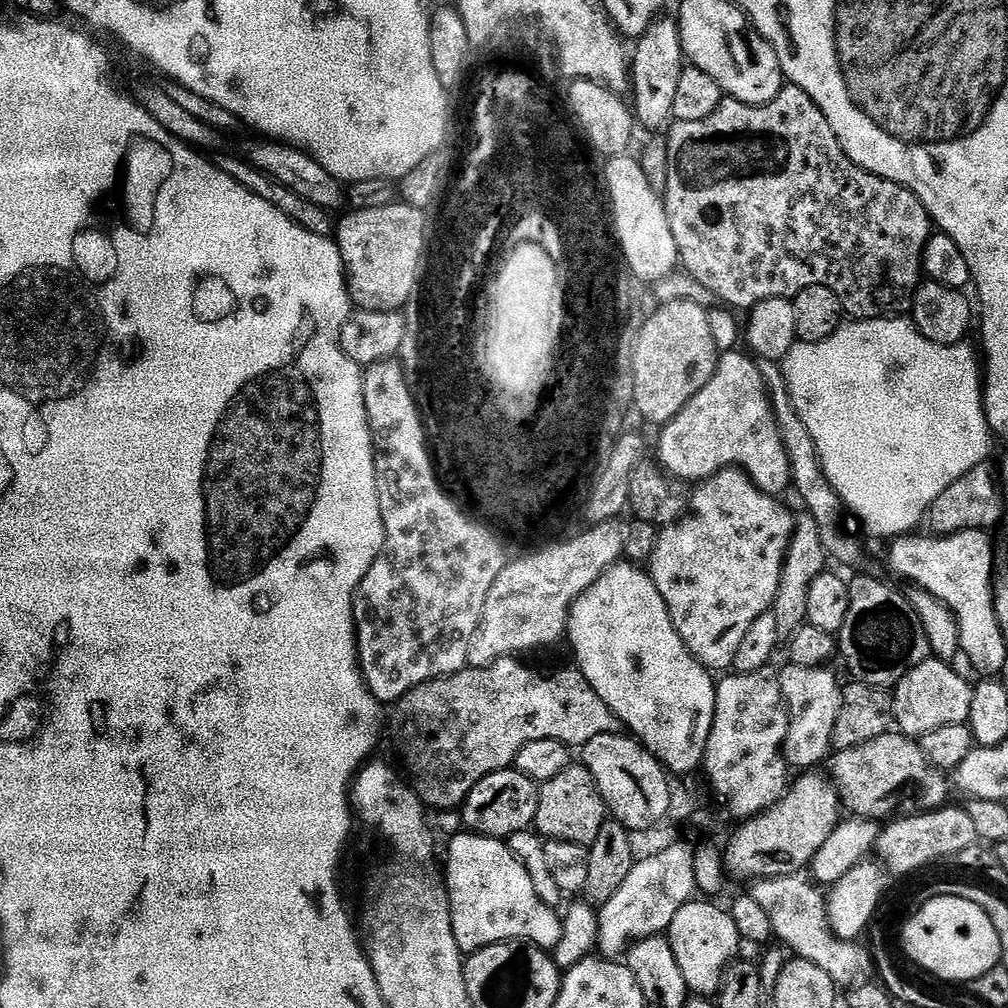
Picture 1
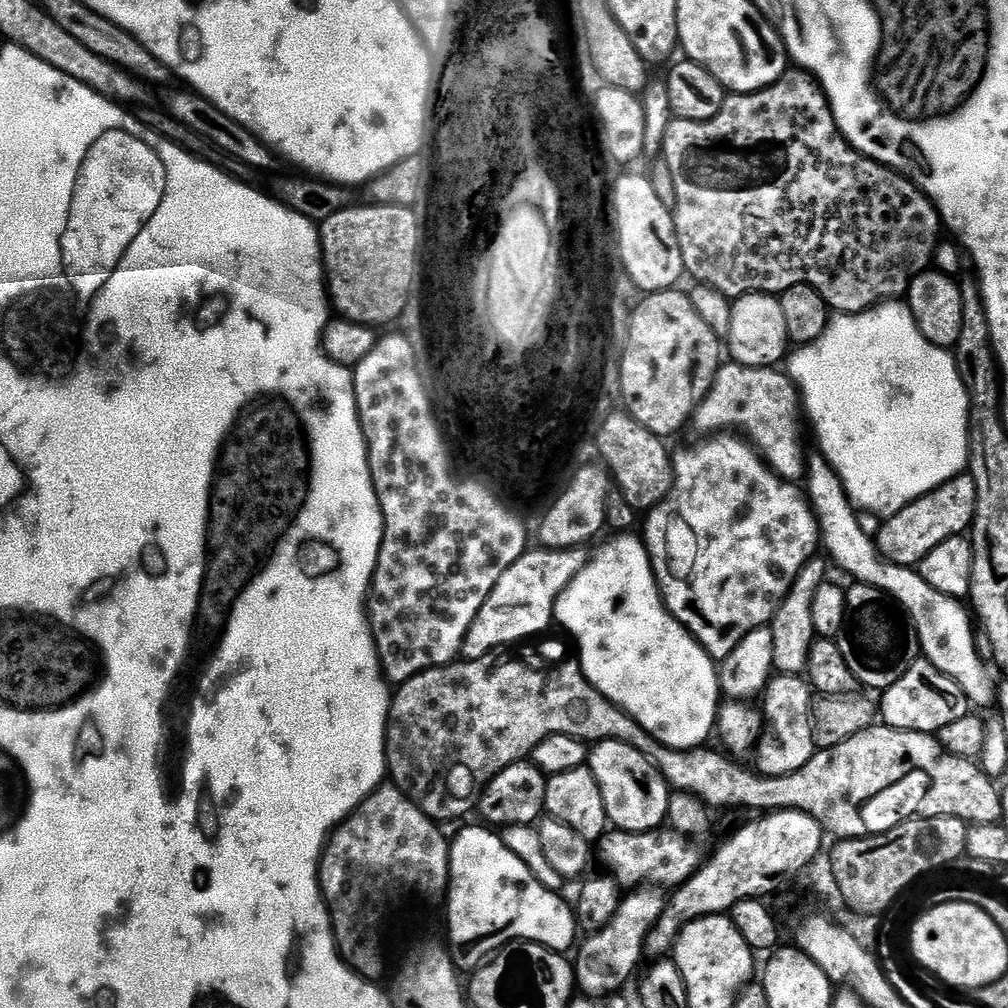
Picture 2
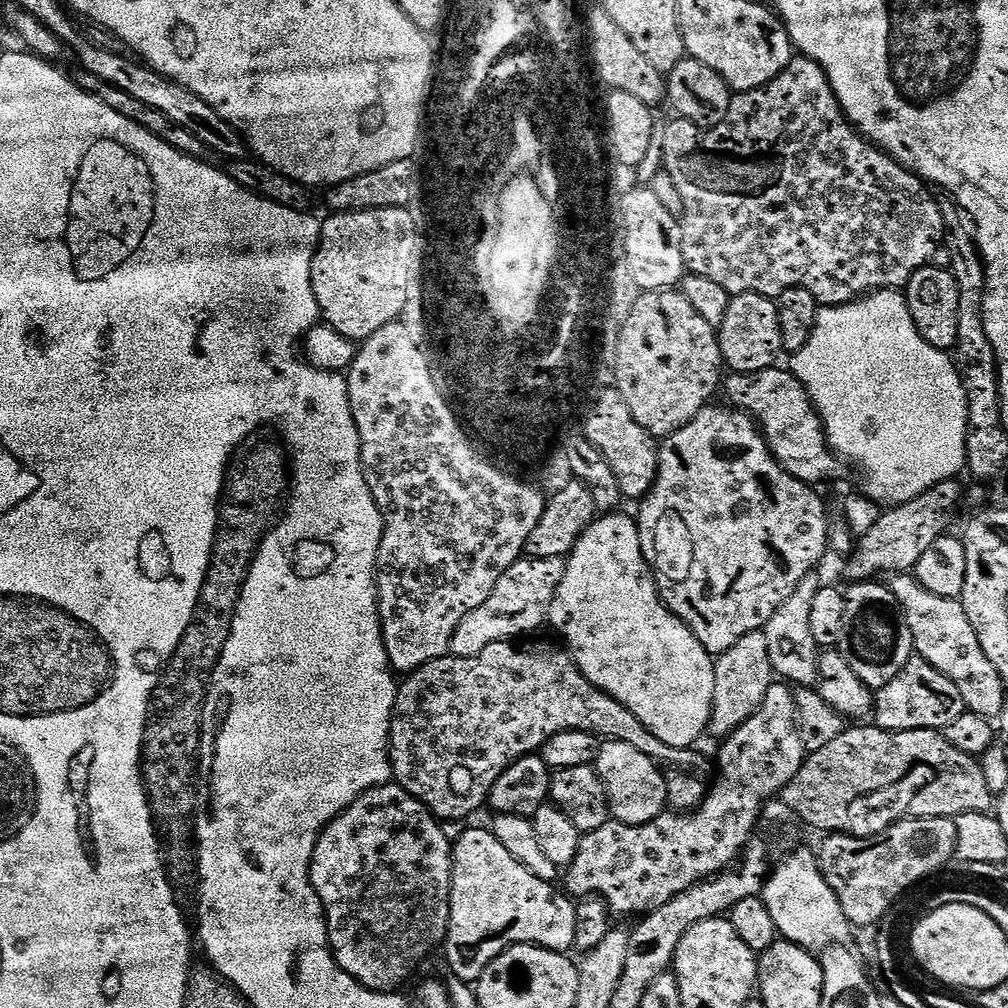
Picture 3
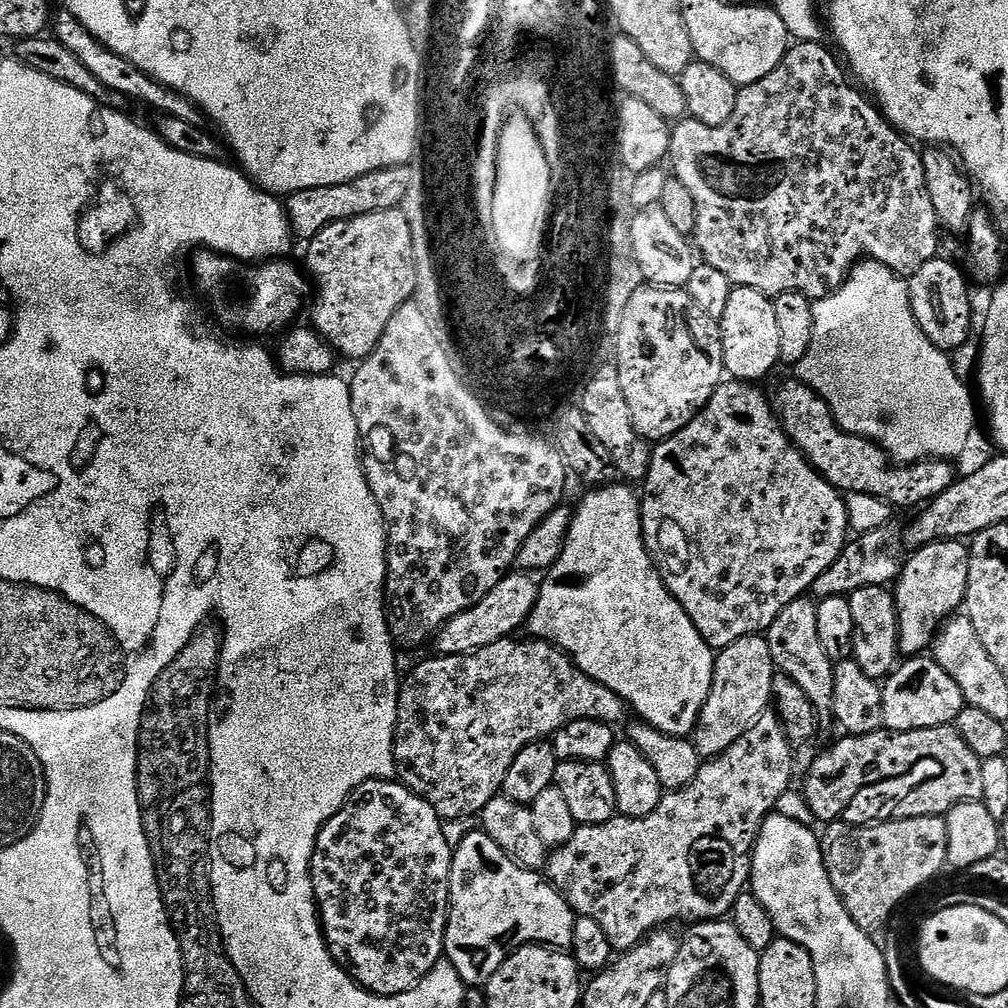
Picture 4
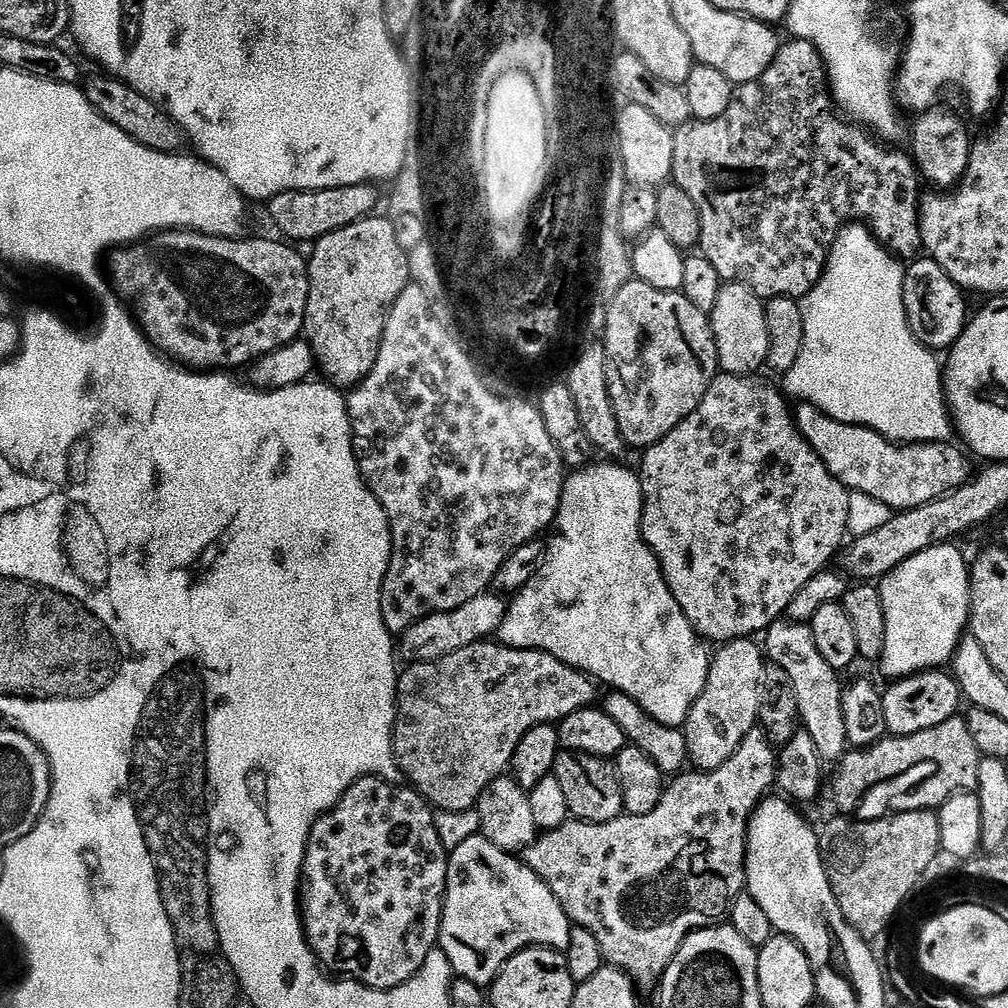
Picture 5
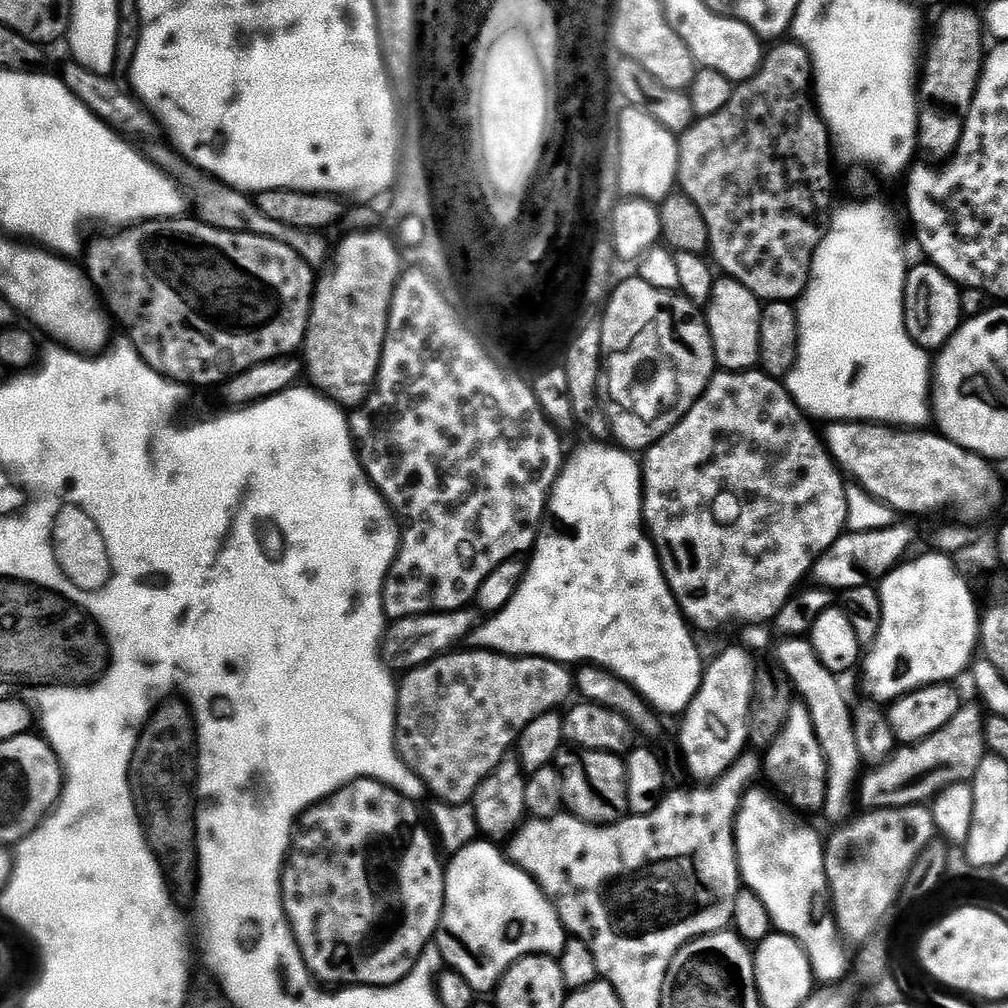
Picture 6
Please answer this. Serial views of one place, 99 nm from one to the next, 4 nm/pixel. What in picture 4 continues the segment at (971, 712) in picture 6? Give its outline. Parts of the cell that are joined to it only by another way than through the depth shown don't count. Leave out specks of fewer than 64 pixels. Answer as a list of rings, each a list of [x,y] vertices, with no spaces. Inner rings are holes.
[[[955,727],[931,728],[930,730],[910,730],[909,732],[889,732],[886,730],[888,746],[878,746],[876,750],[876,783],[884,782],[890,778],[898,778],[911,770],[916,762],[922,759],[940,759],[946,762],[946,770],[949,781],[946,782],[946,790],[936,806],[945,814],[955,804],[961,804],[967,800],[983,800],[982,794],[982,761],[976,757],[974,750],[962,742]]]

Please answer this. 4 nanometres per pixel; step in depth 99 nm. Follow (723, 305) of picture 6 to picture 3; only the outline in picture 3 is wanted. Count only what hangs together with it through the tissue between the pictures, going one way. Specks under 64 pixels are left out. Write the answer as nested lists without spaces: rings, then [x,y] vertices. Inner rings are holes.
[[[758,294],[732,297],[726,318],[718,329],[720,354],[732,372],[757,372],[773,367],[782,356],[782,334],[775,299]]]

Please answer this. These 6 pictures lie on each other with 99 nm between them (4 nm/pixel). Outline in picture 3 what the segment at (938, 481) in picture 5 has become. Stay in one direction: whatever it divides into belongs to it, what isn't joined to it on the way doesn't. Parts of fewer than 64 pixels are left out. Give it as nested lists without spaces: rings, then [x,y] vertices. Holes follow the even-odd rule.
[[[773,366],[757,372],[732,372],[723,381],[722,396],[729,405],[748,413],[768,441],[768,447],[785,472],[803,484],[820,486],[823,480],[840,480],[845,461],[828,445],[828,436],[816,405],[808,398],[804,383],[787,367]]]

